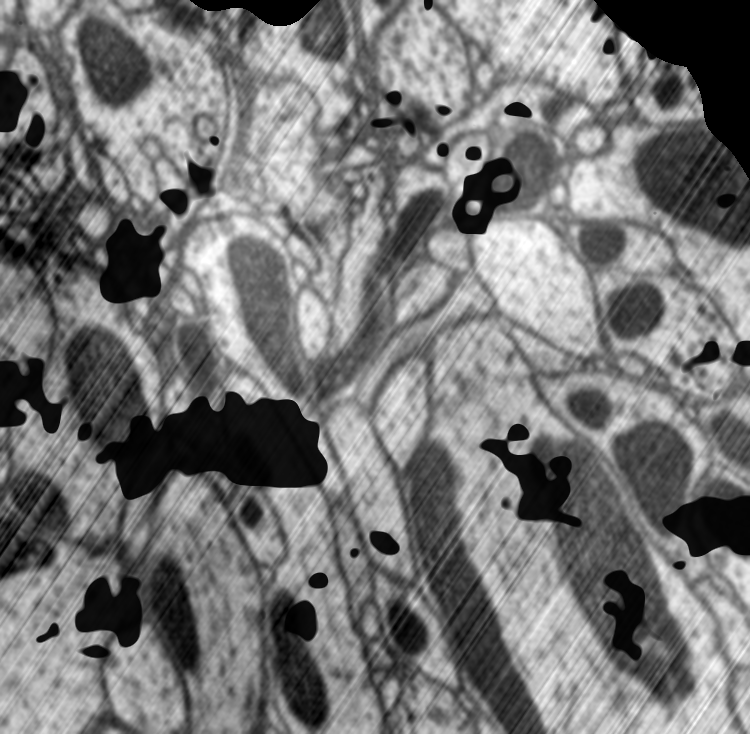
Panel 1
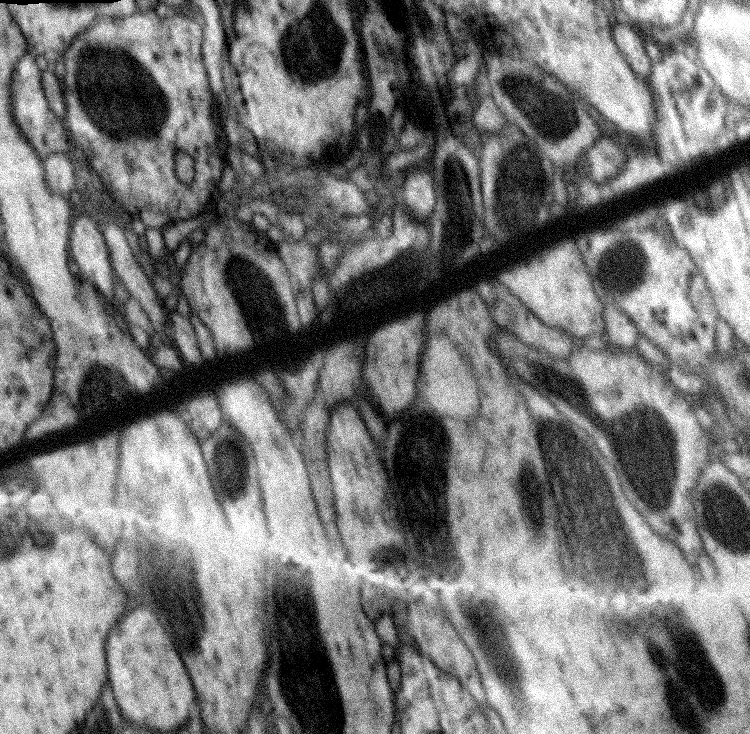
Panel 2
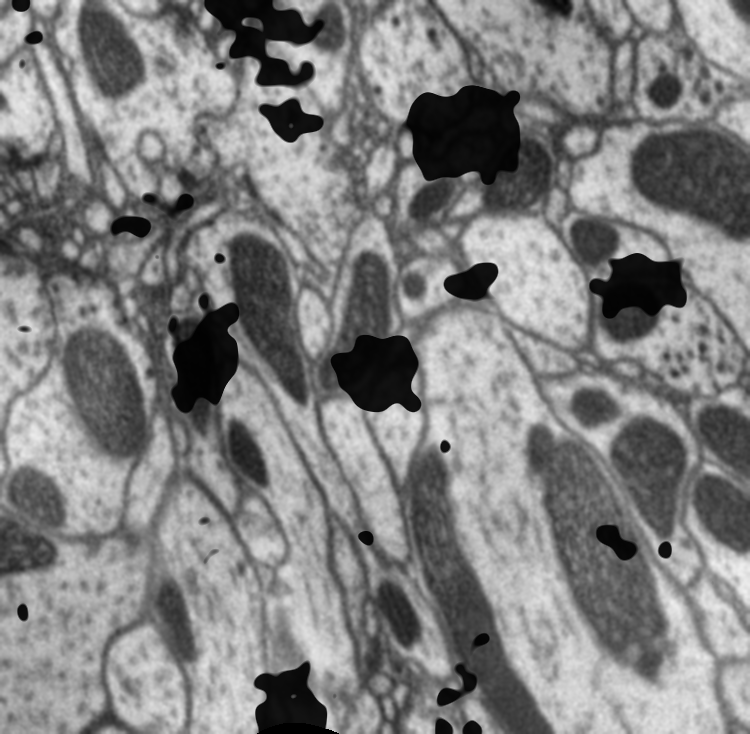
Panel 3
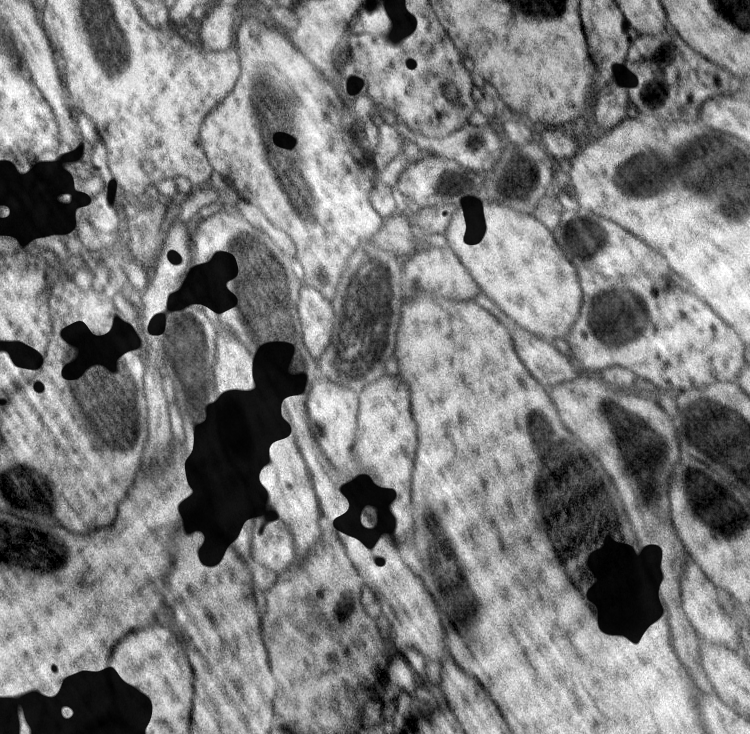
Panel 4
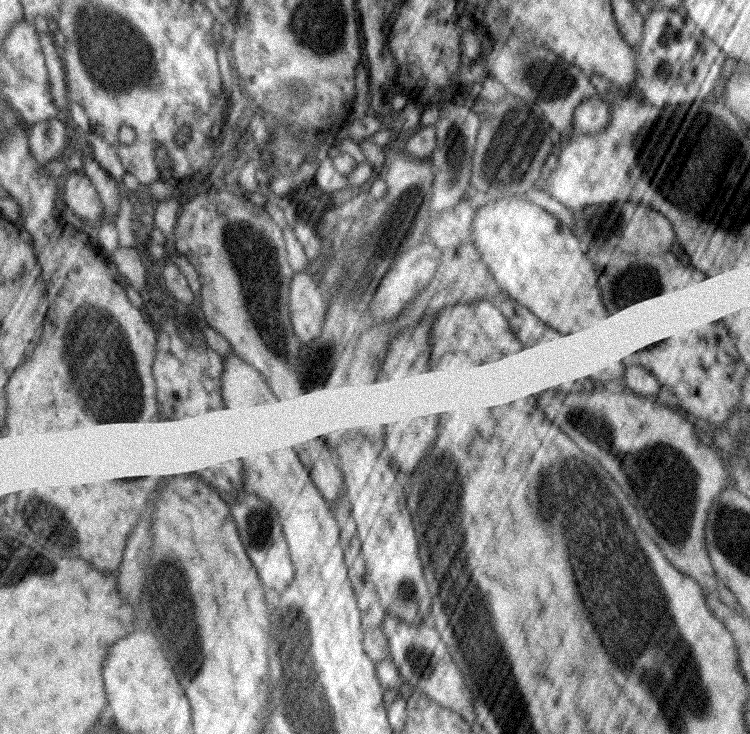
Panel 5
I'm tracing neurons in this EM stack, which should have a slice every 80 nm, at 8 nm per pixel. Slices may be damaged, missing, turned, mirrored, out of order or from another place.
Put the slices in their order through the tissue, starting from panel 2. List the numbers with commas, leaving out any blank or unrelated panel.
2, 5, 1, 3, 4

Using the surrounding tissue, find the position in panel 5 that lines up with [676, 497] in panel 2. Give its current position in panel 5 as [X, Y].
[695, 526]

